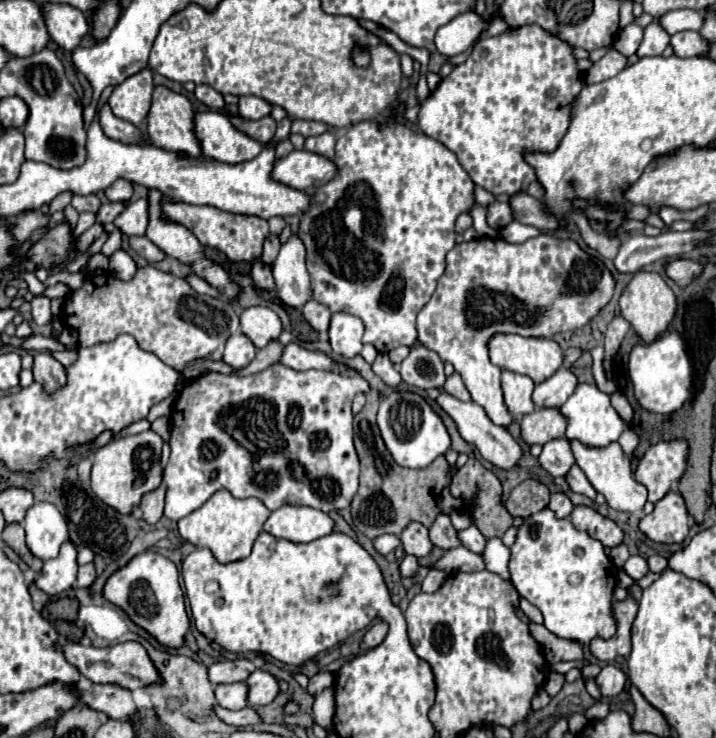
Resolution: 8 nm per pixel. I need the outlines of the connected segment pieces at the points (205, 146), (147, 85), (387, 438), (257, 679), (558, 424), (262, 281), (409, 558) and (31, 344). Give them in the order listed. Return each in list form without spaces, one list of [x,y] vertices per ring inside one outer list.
[[[220,111],[198,113],[194,123],[196,137],[200,139],[204,157],[208,159],[236,165],[254,159],[262,151],[262,143],[236,129]]]
[[[146,67],[140,73],[128,77],[124,83],[116,85],[108,99],[108,105],[116,117],[134,125],[142,125],[150,111],[152,89],[152,71]]]
[[[392,391],[388,397],[384,397],[378,409],[378,427],[394,461],[406,469],[424,469],[438,455],[450,449],[450,437],[442,419],[416,393]]]
[[[256,669],[254,673],[250,673],[250,677],[244,683],[248,685],[246,701],[252,707],[268,705],[278,695],[278,681],[270,673],[266,673],[266,671]]]
[[[536,409],[522,417],[520,421],[520,439],[526,445],[544,445],[552,437],[564,435],[564,417],[558,409]]]
[[[262,261],[252,263],[252,279],[254,279],[256,287],[260,287],[260,289],[274,289],[272,273],[268,271],[268,265],[264,265]]]
[[[406,555],[402,561],[400,561],[400,573],[404,577],[412,577],[414,573],[418,571],[418,561],[414,555]]]
[[[32,334],[27,337],[22,345],[18,347],[19,350],[27,351],[43,351],[50,350],[52,351],[64,351],[67,350],[66,346],[63,345],[58,340],[54,340],[51,337],[43,337],[41,335]]]

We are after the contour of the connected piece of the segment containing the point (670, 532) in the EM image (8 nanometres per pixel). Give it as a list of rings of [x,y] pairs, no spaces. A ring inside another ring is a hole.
[[[668,493],[664,501],[658,501],[654,513],[644,515],[640,521],[640,531],[656,543],[682,543],[690,531],[690,515],[686,511],[680,493]]]

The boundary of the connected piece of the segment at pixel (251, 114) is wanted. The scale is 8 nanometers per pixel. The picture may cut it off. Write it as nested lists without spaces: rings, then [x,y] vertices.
[[[238,97],[238,115],[248,121],[262,119],[270,115],[272,105],[268,101],[260,101],[260,97]]]

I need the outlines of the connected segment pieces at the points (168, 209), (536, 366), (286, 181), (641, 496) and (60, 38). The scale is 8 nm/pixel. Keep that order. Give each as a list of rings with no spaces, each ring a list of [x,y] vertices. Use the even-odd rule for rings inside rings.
[[[162,205],[162,219],[170,223],[184,225],[188,231],[196,235],[196,239],[204,247],[214,247],[222,251],[230,261],[246,261],[252,263],[254,259],[262,257],[262,245],[266,241],[268,233],[268,221],[260,221],[260,217],[240,217],[240,215],[228,215],[212,205]]]
[[[496,335],[490,341],[490,359],[500,369],[528,375],[538,385],[562,367],[564,353],[560,345],[550,339]]]
[[[292,151],[274,161],[270,177],[292,189],[312,193],[312,189],[316,189],[316,185],[324,185],[332,173],[336,173],[336,169],[332,169],[332,161],[326,157],[308,151]]]
[[[572,441],[572,453],[574,453],[578,467],[586,473],[588,481],[592,483],[592,487],[600,495],[604,495],[606,503],[612,509],[626,511],[626,513],[638,513],[644,509],[644,505],[648,501],[648,491],[644,485],[640,485],[634,479],[630,459],[624,455],[624,451],[620,449],[618,443],[608,445],[608,449],[584,449],[584,445],[576,445],[576,441]]]
[[[44,5],[44,19],[50,37],[66,51],[74,51],[88,35],[88,17],[70,5]]]

